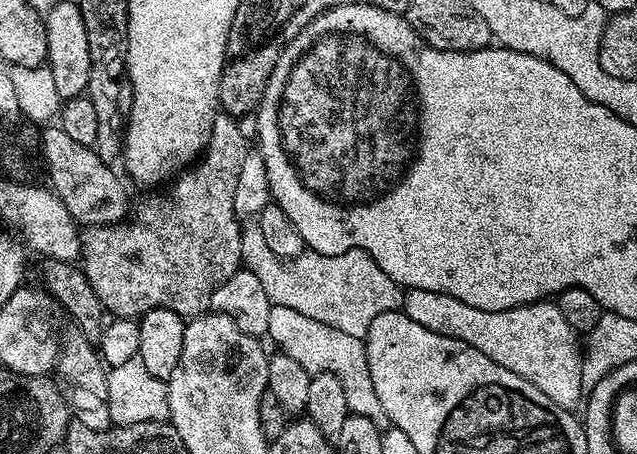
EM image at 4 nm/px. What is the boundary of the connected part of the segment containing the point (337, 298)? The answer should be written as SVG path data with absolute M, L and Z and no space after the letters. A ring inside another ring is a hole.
M251 224L243 230L241 252L242 265L261 280L272 306L293 308L350 336L366 339L369 324L381 312L398 310L403 305L404 291L363 250L350 250L337 256L304 252L303 262L294 258L284 260L270 250L260 226ZM299 266L303 266L303 286L299 286Z

